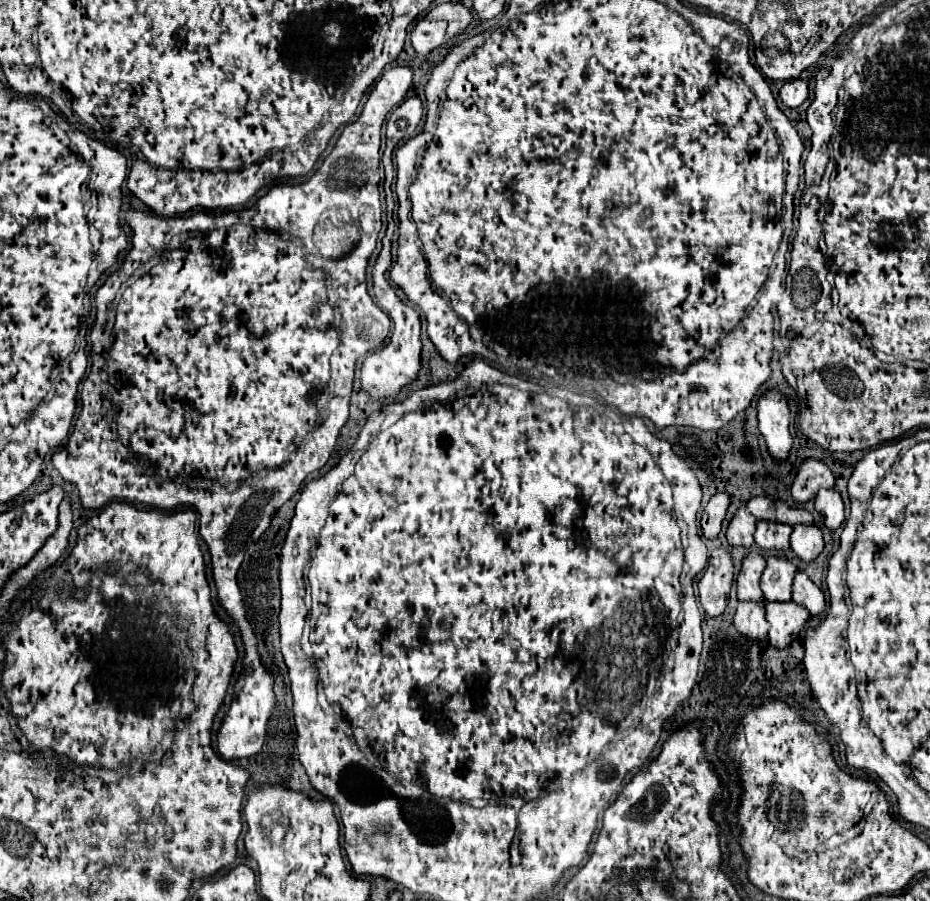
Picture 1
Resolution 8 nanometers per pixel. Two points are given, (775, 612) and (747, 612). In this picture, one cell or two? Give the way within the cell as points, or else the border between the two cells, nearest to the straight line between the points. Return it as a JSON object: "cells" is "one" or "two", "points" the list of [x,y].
{"cells":"two","points":[[764,609],[766,621],[769,623],[769,642]]}

